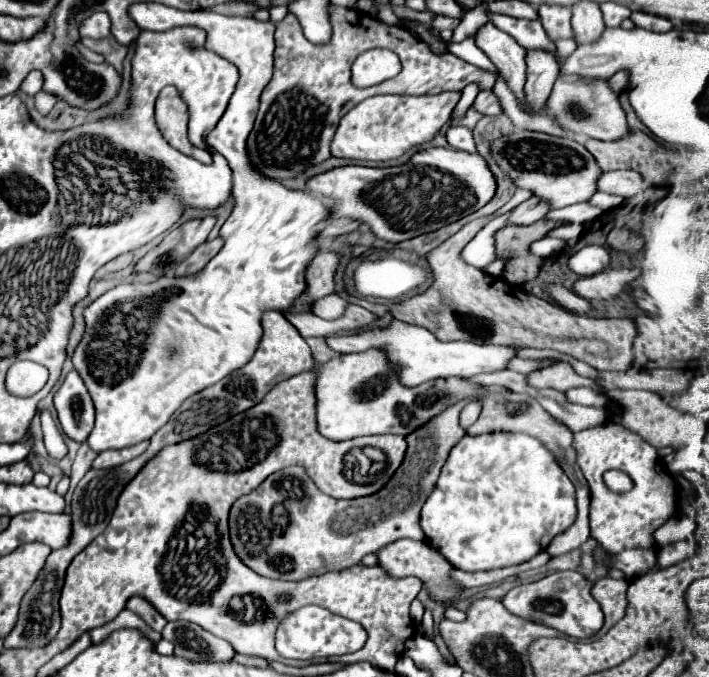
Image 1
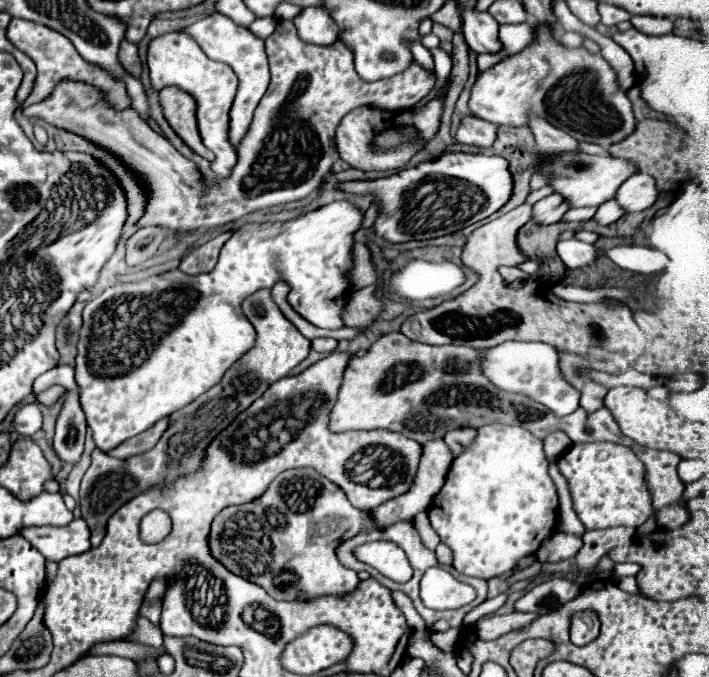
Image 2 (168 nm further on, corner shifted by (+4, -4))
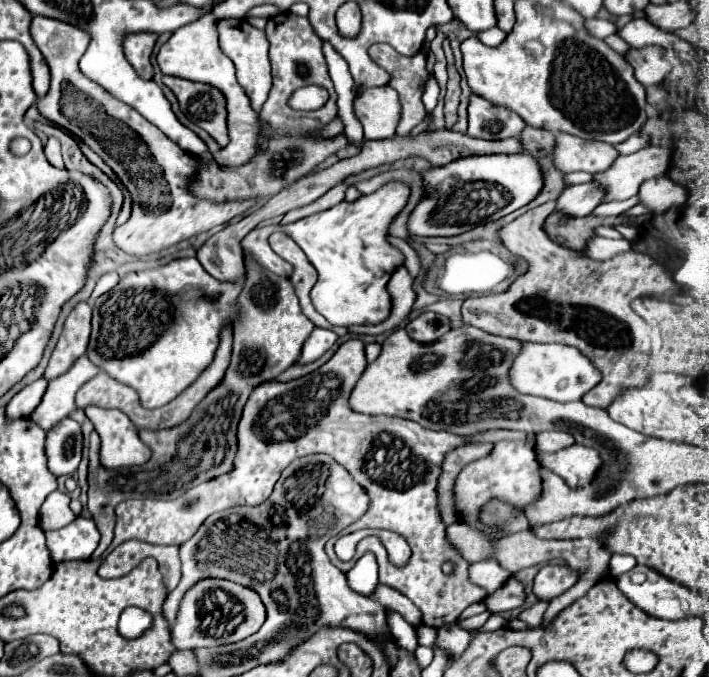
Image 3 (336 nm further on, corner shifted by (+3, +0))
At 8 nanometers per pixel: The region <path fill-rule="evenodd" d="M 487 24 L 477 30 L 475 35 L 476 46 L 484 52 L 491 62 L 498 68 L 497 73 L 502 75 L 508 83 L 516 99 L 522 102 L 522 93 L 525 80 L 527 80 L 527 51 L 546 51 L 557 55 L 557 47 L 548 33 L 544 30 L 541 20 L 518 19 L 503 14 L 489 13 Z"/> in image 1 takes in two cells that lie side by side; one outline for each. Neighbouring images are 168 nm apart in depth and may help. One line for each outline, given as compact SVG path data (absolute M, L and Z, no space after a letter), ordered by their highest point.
M489 13L489 19L499 30L515 37L526 51L546 51L557 55L557 47L544 30L541 20L518 19L503 14Z
M491 21L477 30L475 42L498 68L497 73L504 77L516 99L522 102L523 87L527 80L527 51L515 37L499 30Z

